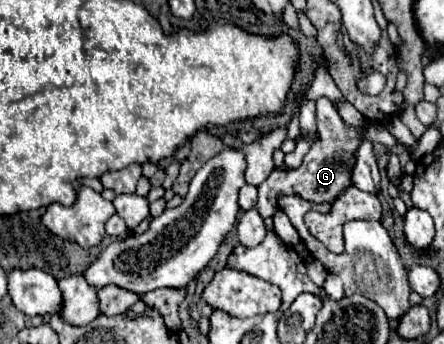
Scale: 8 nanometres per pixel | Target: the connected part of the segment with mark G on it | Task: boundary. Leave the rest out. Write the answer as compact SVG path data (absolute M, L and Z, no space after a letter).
M327 97L317 99L317 133L319 139L311 145L309 153L305 155L303 163L295 171L285 171L285 169L275 169L261 185L259 185L259 199L257 199L257 209L261 217L273 217L277 211L277 197L287 195L287 193L299 193L303 199L313 201L313 203L323 203L329 201L333 203L335 197L351 183L351 165L355 163L355 149L359 145L357 133L353 127L347 127L333 103Z

